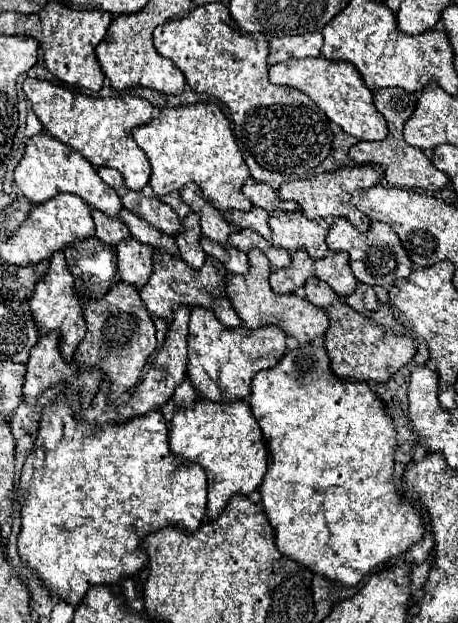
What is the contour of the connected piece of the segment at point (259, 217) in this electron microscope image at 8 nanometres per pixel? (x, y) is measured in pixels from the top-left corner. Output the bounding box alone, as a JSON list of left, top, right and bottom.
[224,208,272,240]

